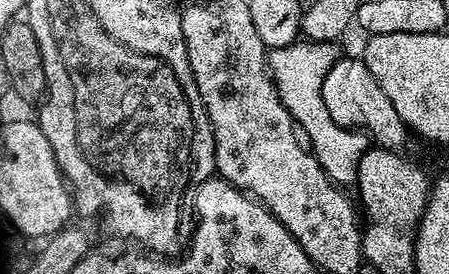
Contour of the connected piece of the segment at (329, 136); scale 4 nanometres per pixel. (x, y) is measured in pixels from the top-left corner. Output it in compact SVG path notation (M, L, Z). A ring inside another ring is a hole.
M298 39L293 45L284 46L282 49L270 49L268 60L270 76L274 78L280 99L287 111L298 120L300 127L304 127L322 170L331 181L347 187L346 185L353 186L357 182L358 164L371 148L372 142L361 131L340 127L334 122L332 115L328 115L328 107L324 107L324 79L339 59L338 47L329 41Z

